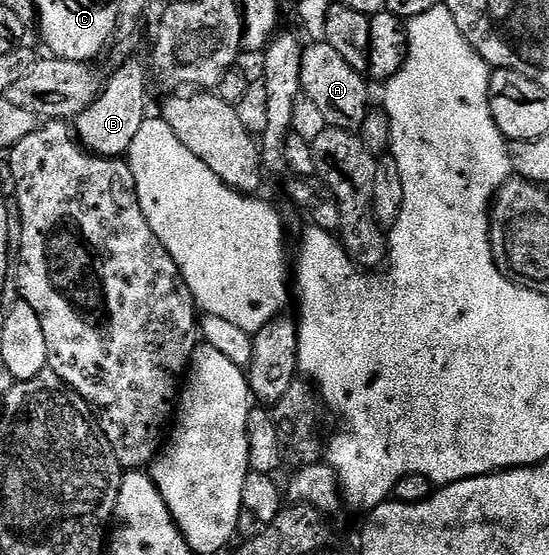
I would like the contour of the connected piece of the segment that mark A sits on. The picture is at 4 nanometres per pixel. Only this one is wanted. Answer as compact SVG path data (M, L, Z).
M313 41L301 53L301 93L323 113L326 124L344 131L356 132L363 125L363 117L371 109L366 76L351 69L343 56L324 41Z

